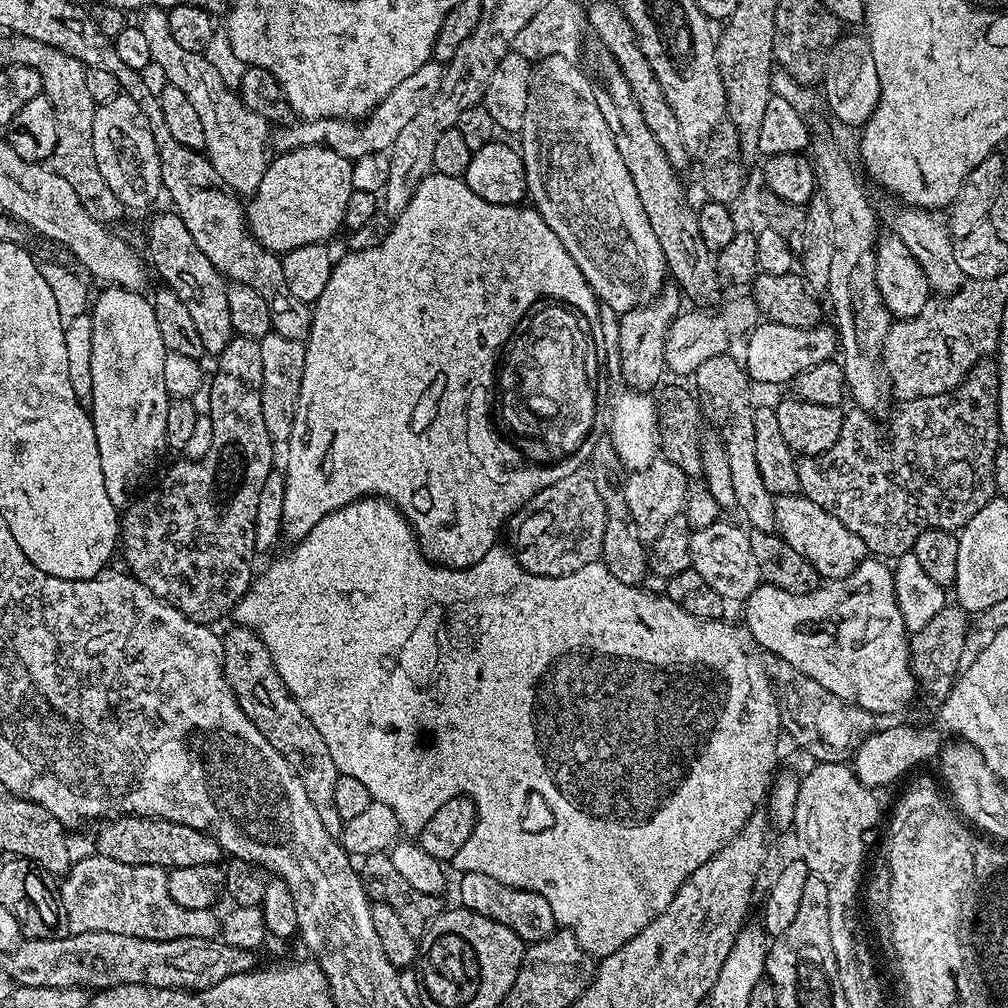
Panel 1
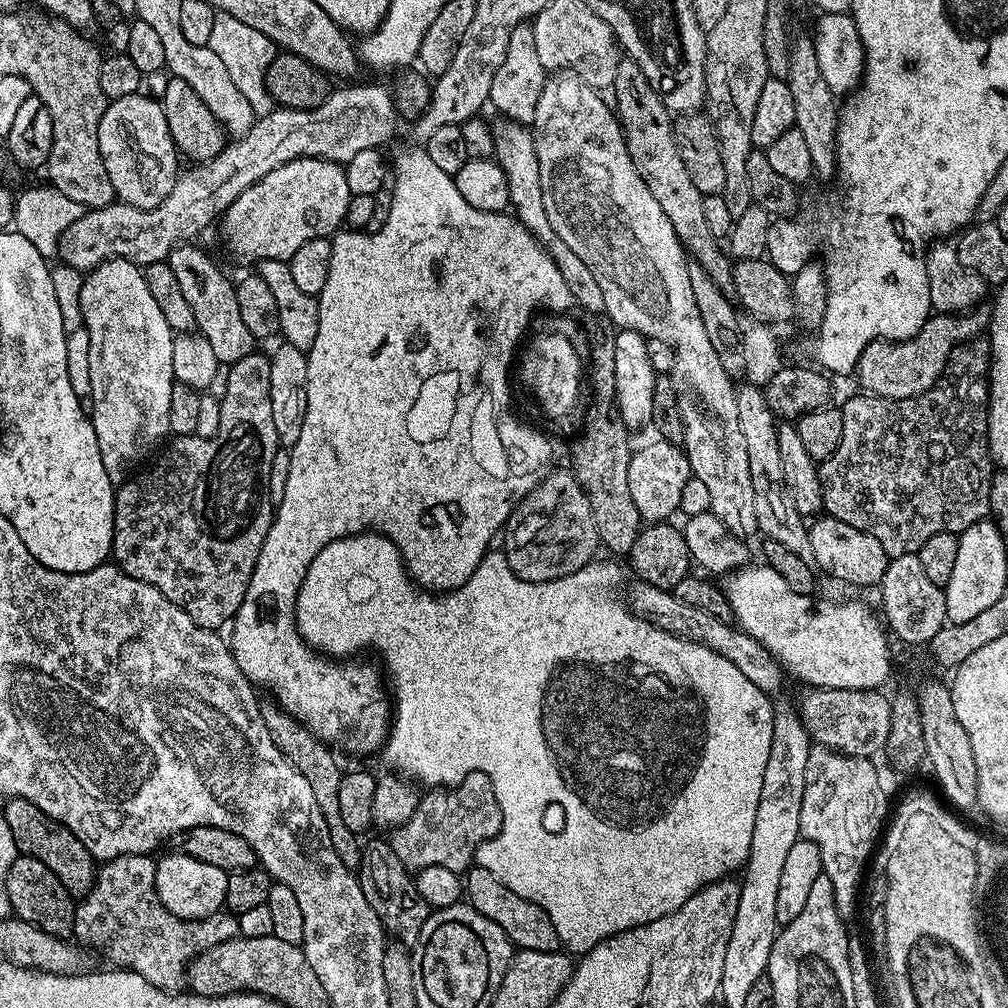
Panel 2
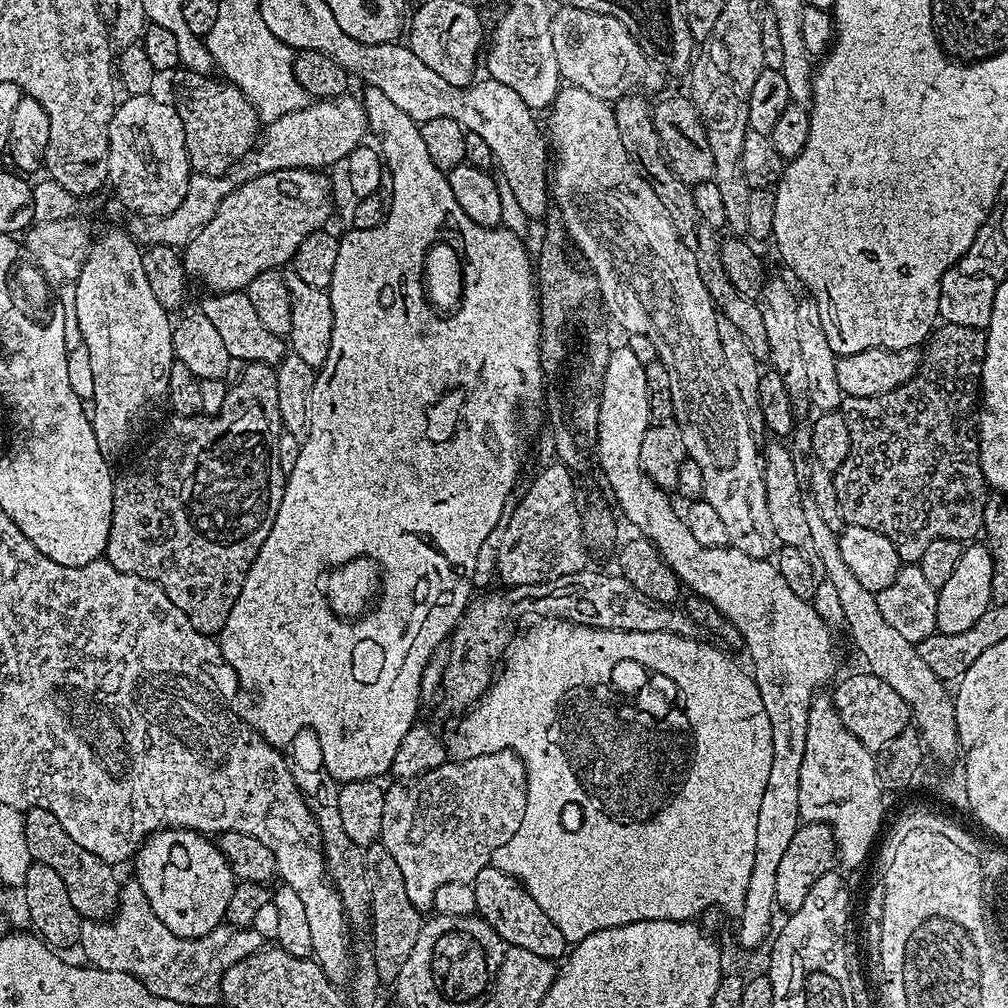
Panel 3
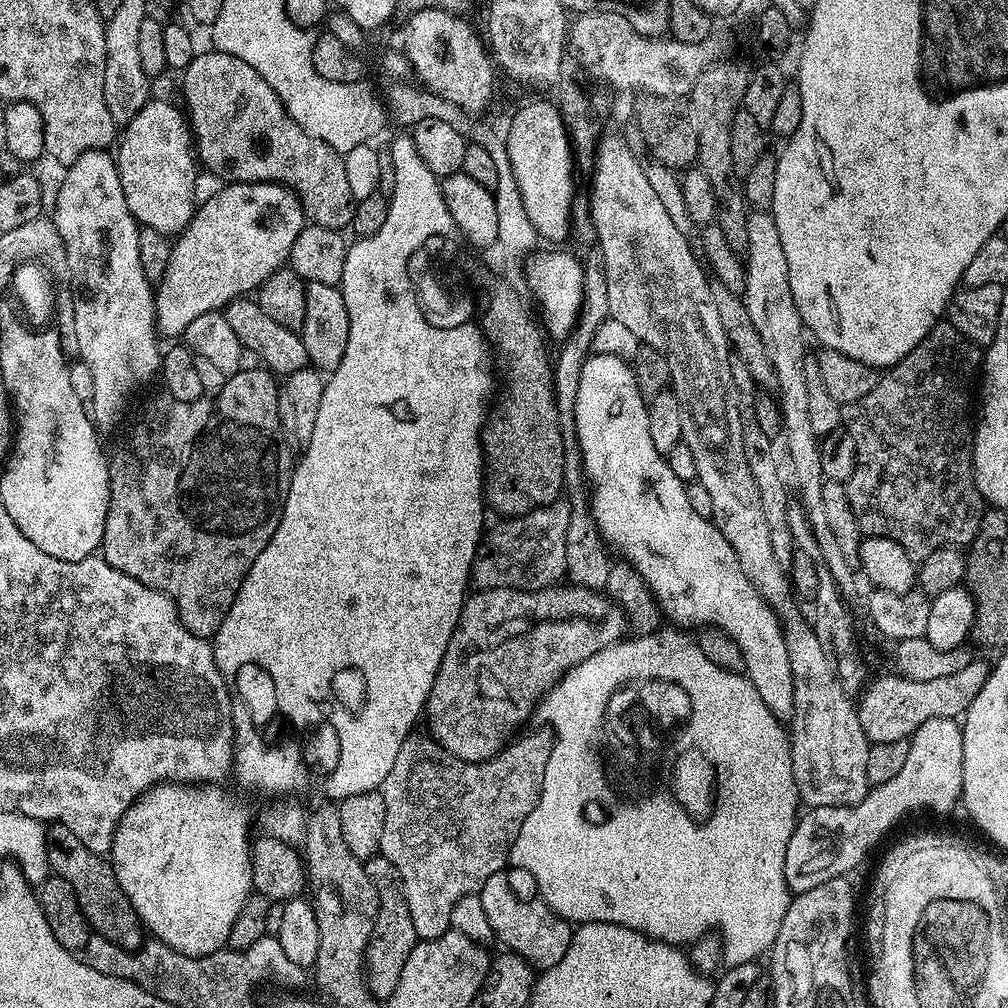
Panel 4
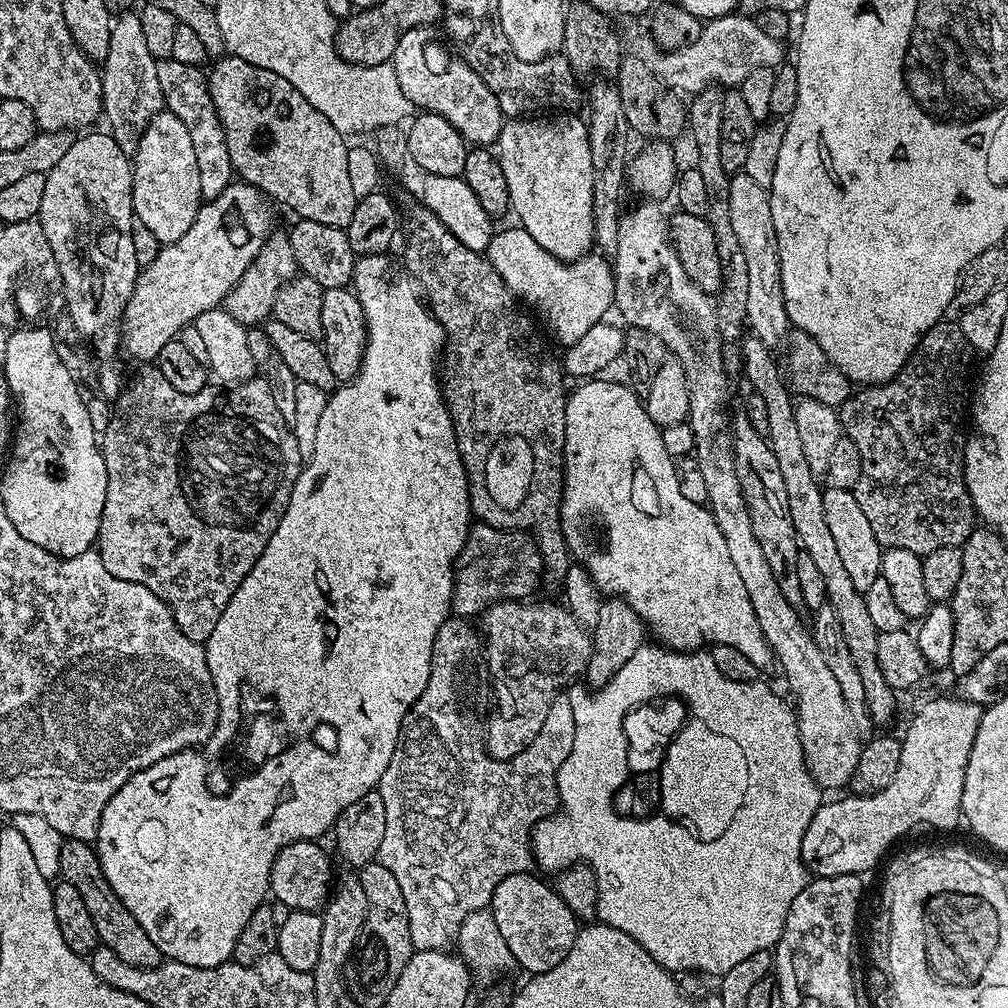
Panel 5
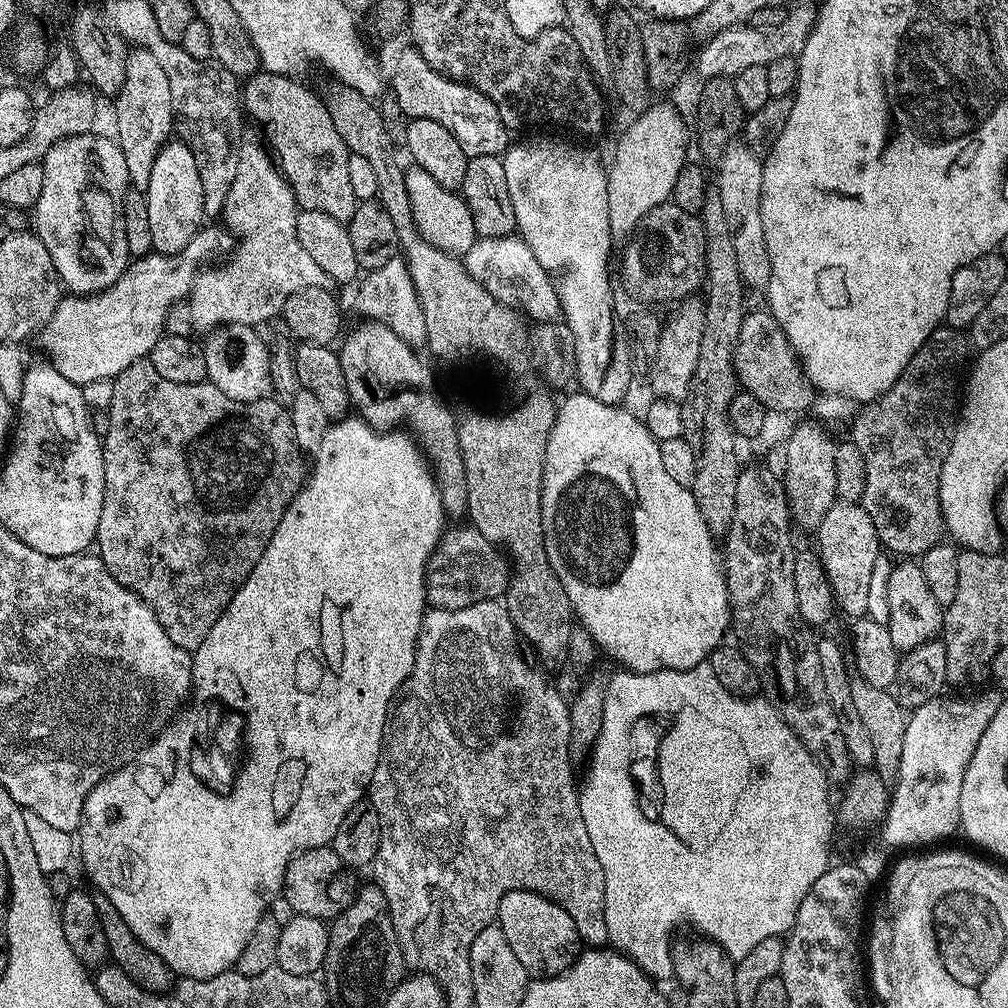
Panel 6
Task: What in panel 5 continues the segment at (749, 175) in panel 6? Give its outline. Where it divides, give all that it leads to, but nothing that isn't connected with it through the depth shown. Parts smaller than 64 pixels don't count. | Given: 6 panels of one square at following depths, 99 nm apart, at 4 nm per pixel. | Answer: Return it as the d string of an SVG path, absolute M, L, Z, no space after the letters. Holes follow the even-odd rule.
M744 171L737 172L729 179L730 218L734 225L734 235L742 246L742 255L746 258L746 274L750 277L746 294L746 324L751 335L757 336L764 345L775 349L776 344L783 345L790 331L786 306L782 298L780 281L780 259L778 258L778 238L774 230L774 214L770 214L770 192L751 181Z

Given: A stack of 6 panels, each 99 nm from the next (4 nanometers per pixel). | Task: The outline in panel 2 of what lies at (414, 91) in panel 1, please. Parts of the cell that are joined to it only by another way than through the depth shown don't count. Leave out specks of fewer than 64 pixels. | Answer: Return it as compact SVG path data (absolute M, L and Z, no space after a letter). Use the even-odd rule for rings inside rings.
M352 84L337 92L336 89L329 91L327 98L313 108L273 107L270 114L253 119L246 135L225 143L224 149L214 159L188 166L185 172L183 169L177 175L170 194L158 206L142 210L123 202L114 202L105 208L88 210L84 217L60 236L59 259L83 274L91 272L106 260L129 260L141 266L167 261L179 244L196 238L192 236L223 217L224 211L234 203L238 194L242 194L242 190L254 186L254 182L266 178L266 174L278 170L278 166L286 166L286 162L294 162L298 158L333 160L344 166L362 150L383 149L383 144L396 132L396 120L398 113L393 93L389 89L387 92L380 84Z

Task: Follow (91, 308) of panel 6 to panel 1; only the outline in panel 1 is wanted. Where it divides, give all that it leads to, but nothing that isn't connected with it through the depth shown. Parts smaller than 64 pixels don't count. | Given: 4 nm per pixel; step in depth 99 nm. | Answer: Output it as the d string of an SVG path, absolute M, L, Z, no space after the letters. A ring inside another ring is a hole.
M320 144L279 153L269 163L262 182L258 182L258 190L246 204L252 237L266 250L277 254L298 250L298 246L331 241L331 236L344 228L346 201L353 192L352 163Z

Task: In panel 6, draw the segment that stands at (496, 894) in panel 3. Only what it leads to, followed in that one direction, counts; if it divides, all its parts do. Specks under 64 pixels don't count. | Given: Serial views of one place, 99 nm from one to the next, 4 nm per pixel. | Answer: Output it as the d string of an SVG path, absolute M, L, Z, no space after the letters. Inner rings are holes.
M529 888L505 894L500 903L498 923L528 973L540 978L558 976L566 971L571 964L575 964L582 948L574 918L570 918L570 914L566 914L566 910L551 898L540 892L531 892Z

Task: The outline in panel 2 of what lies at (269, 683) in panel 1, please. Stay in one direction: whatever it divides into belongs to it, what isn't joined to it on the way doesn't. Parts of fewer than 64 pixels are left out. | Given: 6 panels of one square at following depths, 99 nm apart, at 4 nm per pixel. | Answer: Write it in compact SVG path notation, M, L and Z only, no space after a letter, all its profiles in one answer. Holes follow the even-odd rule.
M263 701L260 707L260 716L267 733L273 739L274 746L278 746L278 750L282 750L284 757L295 766L298 774L302 774L302 778L310 782L310 790L314 790L314 799L318 802L318 810L322 810L322 818L330 830L330 842L334 842L338 858L342 858L347 868L359 869L361 841L356 841L359 840L357 833L352 832L350 826L346 826L346 822L342 822L342 810L338 810L338 782L342 768L336 765L337 753L331 747L325 746L303 723L281 708L279 703L269 701Z

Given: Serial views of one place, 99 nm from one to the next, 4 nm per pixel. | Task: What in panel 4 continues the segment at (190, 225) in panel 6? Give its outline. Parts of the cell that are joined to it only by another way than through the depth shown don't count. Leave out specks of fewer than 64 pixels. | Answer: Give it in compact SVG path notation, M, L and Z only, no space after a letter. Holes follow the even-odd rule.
M157 98L149 99L148 104L142 106L142 110L138 110L138 114L134 114L134 118L130 118L128 124L123 125L122 131L118 136L118 143L114 148L114 159L116 161L116 169L118 170L118 178L122 182L122 194L126 196L126 206L130 210L132 217L136 219L137 225L153 228L165 234L179 234L183 232L186 225L190 223L192 213L195 212L198 207L198 199L196 200L196 168L198 169L198 160L194 155L194 137L190 131L190 125L185 113L181 111L179 107L176 109L174 105L167 104L164 100L156 99Z

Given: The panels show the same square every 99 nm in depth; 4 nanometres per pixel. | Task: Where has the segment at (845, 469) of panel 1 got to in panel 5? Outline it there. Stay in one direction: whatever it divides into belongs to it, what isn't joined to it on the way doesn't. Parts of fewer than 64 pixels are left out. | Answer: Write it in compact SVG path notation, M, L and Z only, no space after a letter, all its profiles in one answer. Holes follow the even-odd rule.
M948 323L935 324L922 337L893 380L853 391L847 403L848 413L845 411L842 416L843 435L858 446L862 458L862 470L854 491L858 506L862 506L862 514L866 514L874 530L874 538L878 538L885 549L914 550L914 554L921 558L930 554L930 550L961 547L968 537L967 531L956 531L968 512L970 516L963 474L966 432L960 427L966 424L966 397L970 392L968 367L974 353L968 347L959 323Z

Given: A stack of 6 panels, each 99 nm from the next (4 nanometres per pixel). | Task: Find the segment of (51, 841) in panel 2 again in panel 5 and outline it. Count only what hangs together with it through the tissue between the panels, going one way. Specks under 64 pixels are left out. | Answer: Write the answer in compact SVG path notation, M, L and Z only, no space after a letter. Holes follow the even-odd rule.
M65 839L61 846L61 866L59 875L63 883L74 886L78 895L82 898L90 918L94 922L97 941L103 947L114 950L122 962L130 962L130 966L139 968L157 968L162 963L162 957L158 946L150 942L150 934L138 926L138 918L126 910L122 898L114 894L114 886L106 882L106 874L102 874L100 859L96 857L95 847L87 840Z

